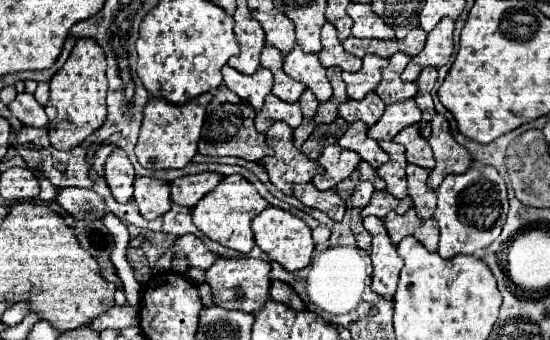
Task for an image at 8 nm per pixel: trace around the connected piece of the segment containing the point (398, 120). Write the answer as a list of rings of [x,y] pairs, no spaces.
[[[408,99],[404,103],[386,105],[384,115],[368,129],[368,135],[376,141],[380,139],[394,139],[398,131],[402,131],[408,125],[420,123],[420,109],[414,103],[414,99]]]

